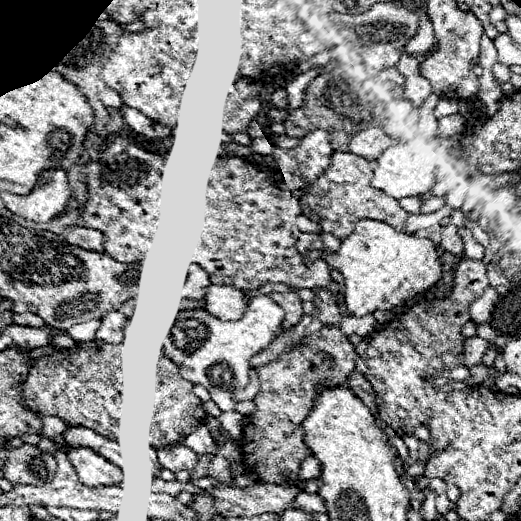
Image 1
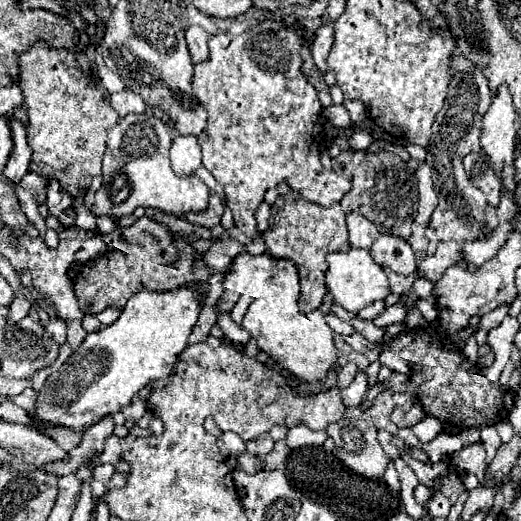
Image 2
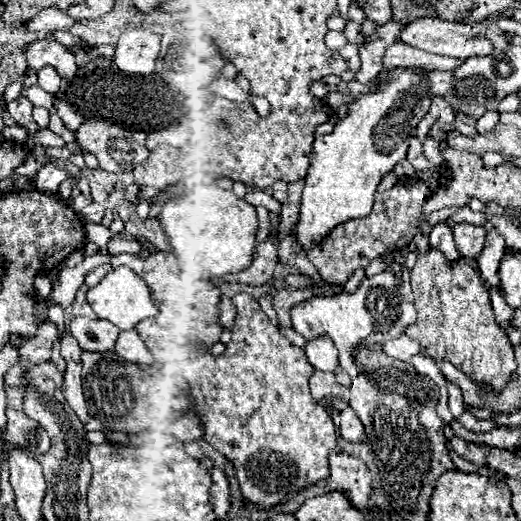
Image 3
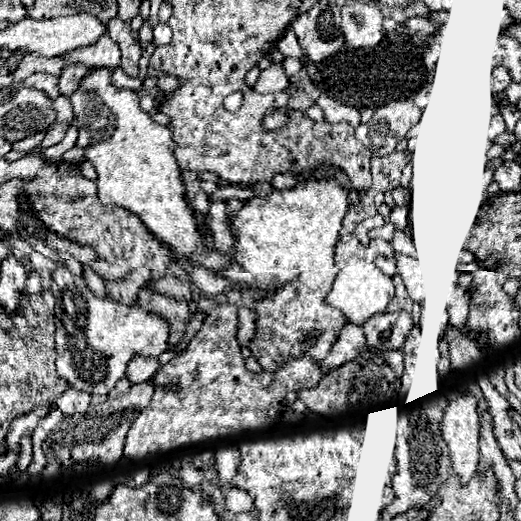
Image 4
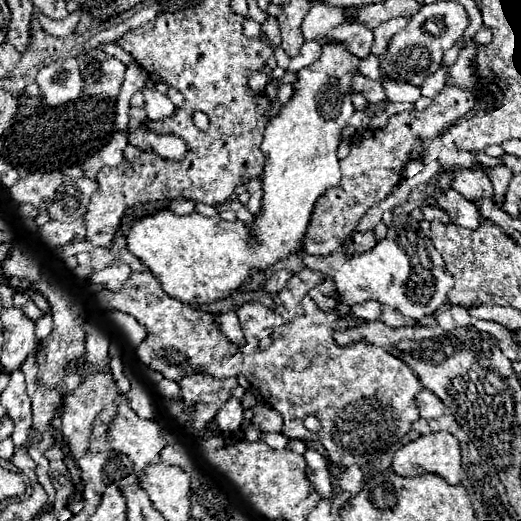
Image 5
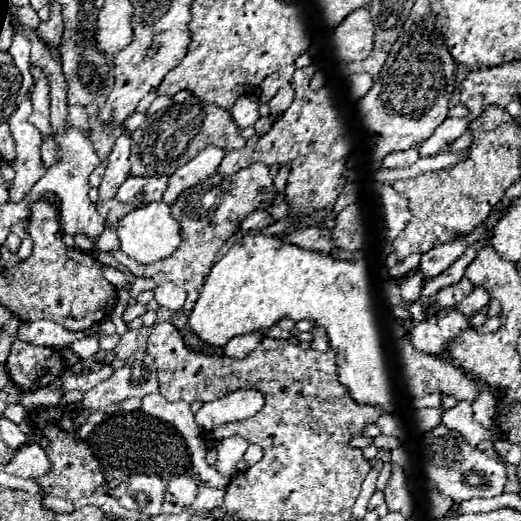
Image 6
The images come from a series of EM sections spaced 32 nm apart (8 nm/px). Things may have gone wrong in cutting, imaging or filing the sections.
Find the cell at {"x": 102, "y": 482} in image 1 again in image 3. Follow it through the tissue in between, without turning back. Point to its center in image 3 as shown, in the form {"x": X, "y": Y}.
{"x": 516, "y": 277}

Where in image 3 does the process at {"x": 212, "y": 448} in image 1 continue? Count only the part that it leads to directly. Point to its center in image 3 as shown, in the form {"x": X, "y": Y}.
{"x": 441, "y": 239}

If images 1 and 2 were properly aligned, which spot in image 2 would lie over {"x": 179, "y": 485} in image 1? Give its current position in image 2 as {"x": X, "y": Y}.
{"x": 39, "y": 225}

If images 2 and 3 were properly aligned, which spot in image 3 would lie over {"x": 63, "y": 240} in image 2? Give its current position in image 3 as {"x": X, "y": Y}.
{"x": 462, "y": 203}

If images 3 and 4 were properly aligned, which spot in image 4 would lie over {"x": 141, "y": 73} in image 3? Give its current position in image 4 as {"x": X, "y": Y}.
{"x": 360, "y": 49}

